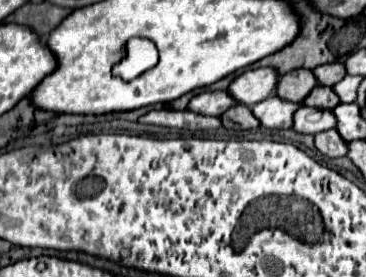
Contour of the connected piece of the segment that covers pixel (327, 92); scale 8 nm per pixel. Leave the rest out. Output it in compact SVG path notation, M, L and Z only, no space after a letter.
M315 86L315 90L309 94L309 98L303 100L303 104L307 106L315 106L315 108L335 108L341 104L339 96L333 92L333 88L329 86Z

